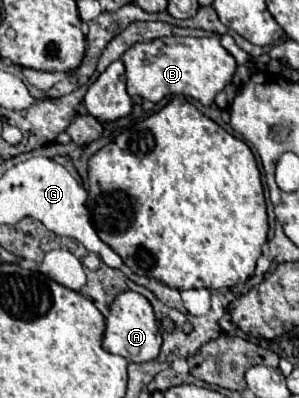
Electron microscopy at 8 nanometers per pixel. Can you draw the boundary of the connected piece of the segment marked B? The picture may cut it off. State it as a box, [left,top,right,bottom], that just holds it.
[121,35,237,107]

